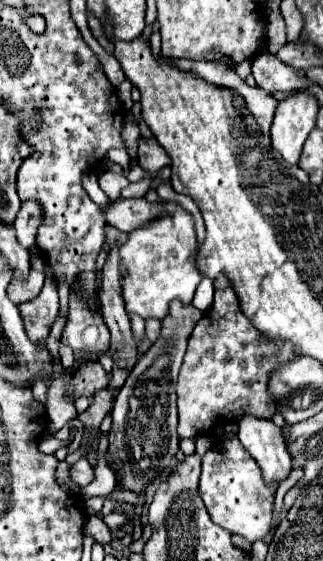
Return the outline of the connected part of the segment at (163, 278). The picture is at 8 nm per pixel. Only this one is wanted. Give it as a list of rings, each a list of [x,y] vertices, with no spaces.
[[[175,204],[175,212],[167,220],[155,220],[139,232],[129,232],[127,244],[121,248],[123,256],[123,296],[127,314],[139,314],[143,320],[163,320],[169,314],[169,304],[181,300],[191,304],[195,288],[201,280],[197,270],[197,240],[193,218]]]

